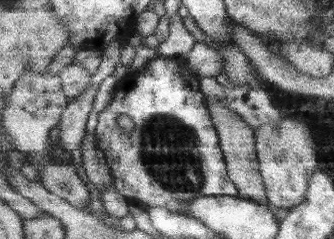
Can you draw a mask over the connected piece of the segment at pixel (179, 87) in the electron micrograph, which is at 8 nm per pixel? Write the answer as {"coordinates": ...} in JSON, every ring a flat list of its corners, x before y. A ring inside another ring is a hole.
{"coordinates":[[157,56,135,77,114,90,113,100,98,115,94,136,106,152,114,177,114,186,131,202,142,207,164,207,186,213,188,203,201,196,238,197,240,191,229,177,228,165,220,144,220,135,208,108,207,95,202,91,201,77,191,73,183,58],[128,116,135,124,131,133,119,127,119,117]]}

